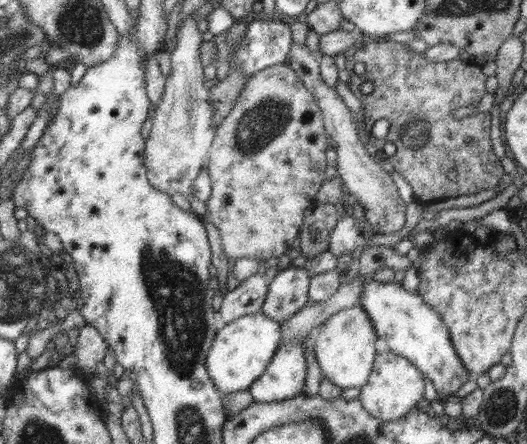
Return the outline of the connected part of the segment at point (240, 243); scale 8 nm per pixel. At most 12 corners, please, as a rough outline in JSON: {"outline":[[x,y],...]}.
{"outline":[[288,64],[217,126],[205,202],[229,259],[282,257],[327,178]]}

